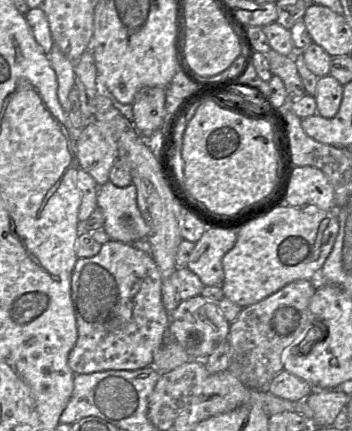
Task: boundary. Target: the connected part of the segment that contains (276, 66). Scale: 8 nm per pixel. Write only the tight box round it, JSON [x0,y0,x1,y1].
[267,49,306,103]

